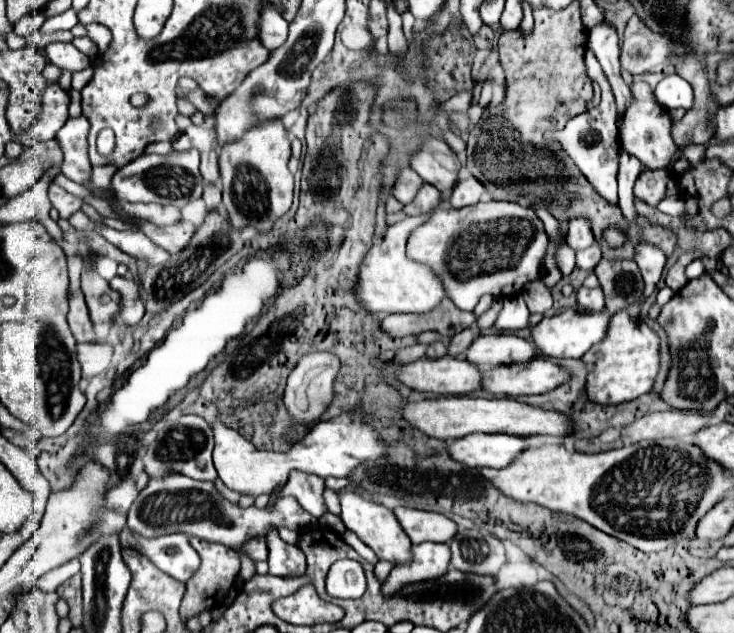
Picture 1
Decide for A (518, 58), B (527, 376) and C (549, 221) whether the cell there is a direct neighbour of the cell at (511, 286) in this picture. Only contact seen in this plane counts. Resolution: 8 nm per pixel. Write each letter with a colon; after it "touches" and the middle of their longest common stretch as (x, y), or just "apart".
A: touches (512, 202)
B: apart
C: touches (542, 224)

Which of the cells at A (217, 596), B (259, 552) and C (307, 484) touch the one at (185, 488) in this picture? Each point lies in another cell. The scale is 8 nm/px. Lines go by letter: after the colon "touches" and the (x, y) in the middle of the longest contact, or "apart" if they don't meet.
A: touches (214, 542)
B: touches (250, 539)
C: touches (312, 514)

